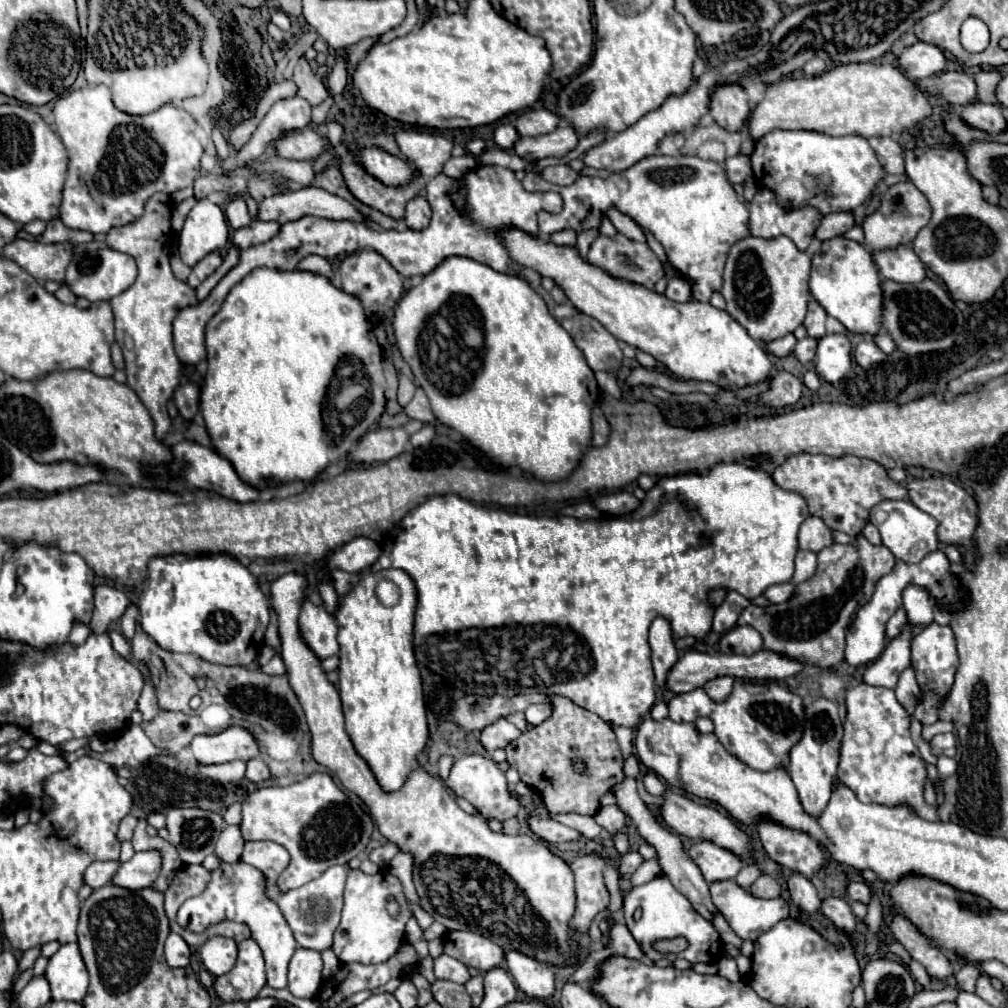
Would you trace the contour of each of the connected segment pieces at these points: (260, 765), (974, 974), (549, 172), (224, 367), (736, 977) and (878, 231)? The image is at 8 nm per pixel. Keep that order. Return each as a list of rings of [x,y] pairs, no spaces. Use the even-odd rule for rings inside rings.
[[[250,759],[248,761],[248,769],[246,769],[246,777],[250,779],[250,781],[266,781],[266,779],[270,779],[270,769],[268,769],[268,765],[262,761],[262,759]]]
[[[966,963],[954,977],[956,977],[956,983],[962,991],[974,991],[976,981],[980,977],[980,969],[974,963]]]
[[[554,165],[554,167],[546,167],[542,171],[542,177],[554,185],[572,185],[580,177],[580,173],[568,165]]]
[[[258,267],[250,275],[246,275],[238,285],[232,287],[220,311],[206,325],[206,349],[208,349],[208,373],[202,387],[200,409],[206,421],[208,435],[220,455],[226,455],[234,469],[242,479],[250,479],[250,483],[258,483],[262,475],[270,475],[270,479],[278,479],[278,483],[290,483],[296,479],[312,481],[314,475],[324,469],[330,461],[344,457],[354,443],[380,419],[386,407],[384,387],[386,379],[382,373],[382,347],[374,337],[372,325],[366,319],[362,301],[330,283],[330,279],[310,273],[310,271],[282,271]]]
[[[724,957],[724,959],[720,959],[720,963],[718,963],[718,973],[720,973],[722,977],[730,979],[732,983],[746,981],[746,977],[744,977],[744,975],[738,971],[738,967],[736,967],[736,961],[734,961],[732,957]]]
[[[896,183],[892,187],[888,187],[888,191],[884,193],[884,197],[880,199],[880,205],[874,213],[870,213],[864,221],[862,221],[862,229],[864,229],[864,245],[876,253],[876,251],[884,251],[884,249],[896,249],[900,245],[910,245],[916,237],[916,233],[930,221],[930,205],[926,201],[926,197],[910,183]]]

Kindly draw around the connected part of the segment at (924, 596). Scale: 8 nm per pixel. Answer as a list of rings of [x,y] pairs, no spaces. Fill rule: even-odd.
[[[910,583],[904,589],[904,607],[908,613],[908,621],[912,625],[928,625],[934,621],[932,609],[936,605],[936,599],[930,595],[928,589]]]

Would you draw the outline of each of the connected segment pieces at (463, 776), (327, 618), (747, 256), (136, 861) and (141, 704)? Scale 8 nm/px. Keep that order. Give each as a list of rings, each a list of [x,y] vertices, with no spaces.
[[[464,755],[464,757],[456,759],[452,765],[452,771],[450,771],[450,777],[446,779],[446,785],[454,795],[470,801],[486,819],[504,821],[518,813],[518,807],[520,807],[518,797],[508,791],[504,773],[496,767],[496,763],[492,759],[486,759],[482,755]]]
[[[308,599],[302,603],[298,627],[304,643],[316,653],[316,657],[324,659],[330,655],[338,655],[338,641],[336,641],[336,621],[324,607],[310,603]]]
[[[780,235],[774,239],[744,237],[730,249],[722,295],[726,299],[726,311],[750,333],[756,341],[774,341],[792,333],[802,325],[806,305],[810,299],[808,291],[810,277],[810,255],[800,251],[792,239]]]
[[[158,849],[134,853],[134,857],[126,863],[120,863],[118,875],[114,875],[112,883],[126,889],[144,889],[150,887],[162,869],[162,853]]]
[[[138,661],[136,667],[142,671],[142,675],[144,675],[144,683],[146,683],[144,689],[142,689],[142,693],[140,693],[140,697],[138,697],[138,711],[140,711],[140,713],[144,715],[144,719],[148,721],[148,719],[154,719],[154,715],[158,713],[156,687],[154,687],[154,683],[152,683],[152,675],[150,675],[146,663],[144,663],[144,661]]]

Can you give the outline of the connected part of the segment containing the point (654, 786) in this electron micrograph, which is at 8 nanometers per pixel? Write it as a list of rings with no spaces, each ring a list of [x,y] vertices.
[[[646,773],[646,775],[642,777],[642,783],[644,783],[644,789],[646,789],[650,795],[654,795],[654,797],[658,797],[658,795],[664,793],[664,785],[662,785],[662,781],[660,781],[654,773]]]

